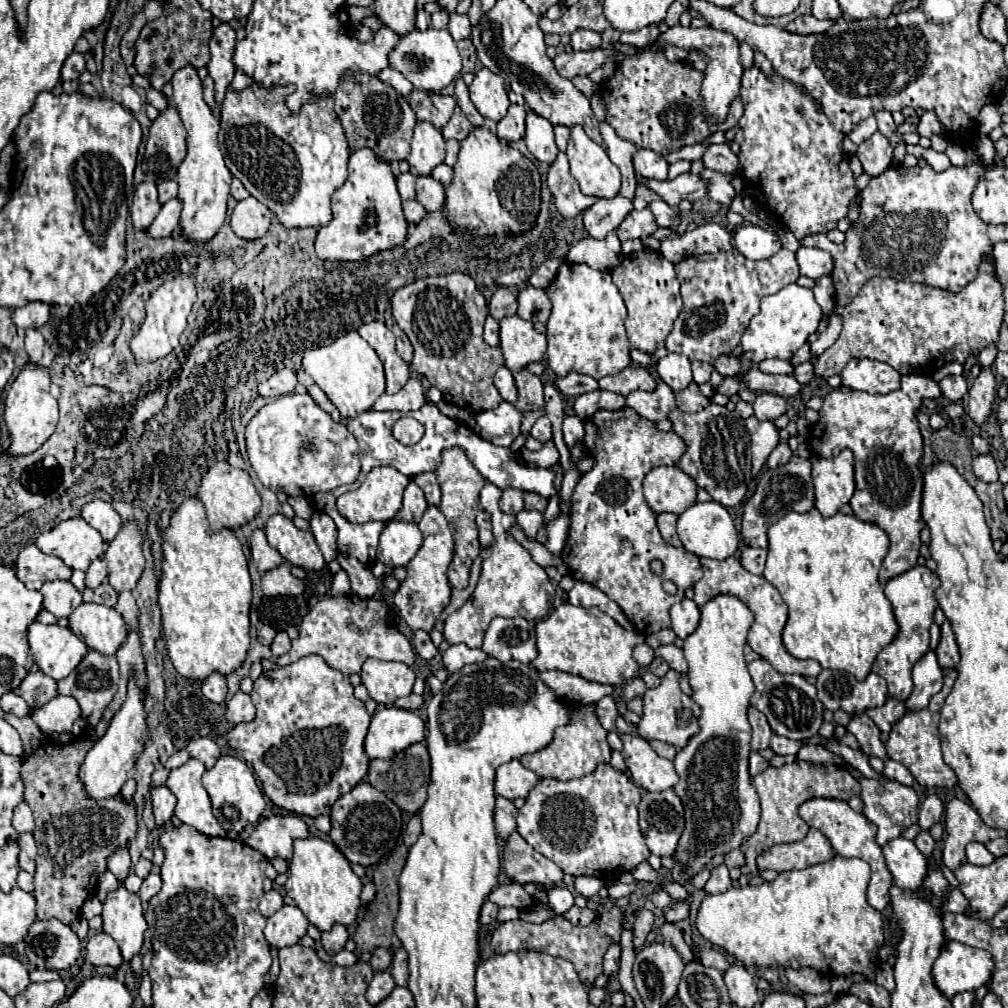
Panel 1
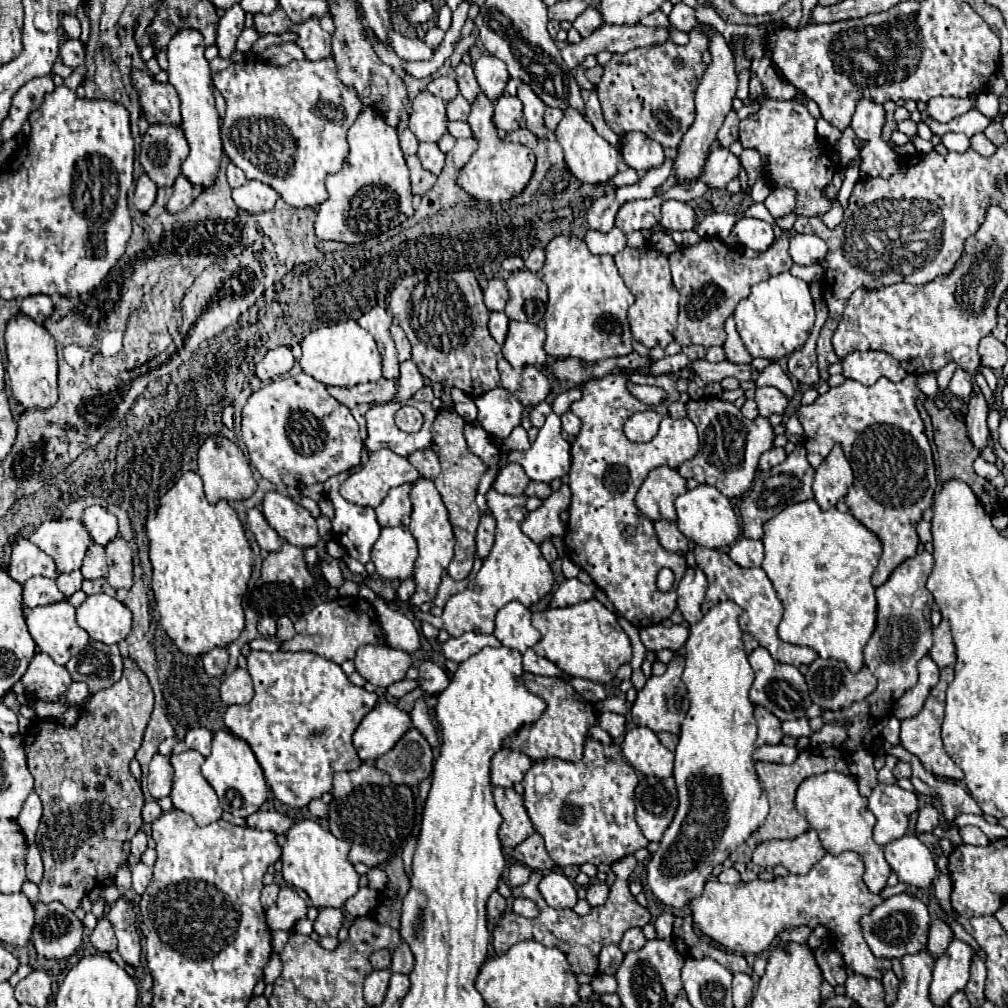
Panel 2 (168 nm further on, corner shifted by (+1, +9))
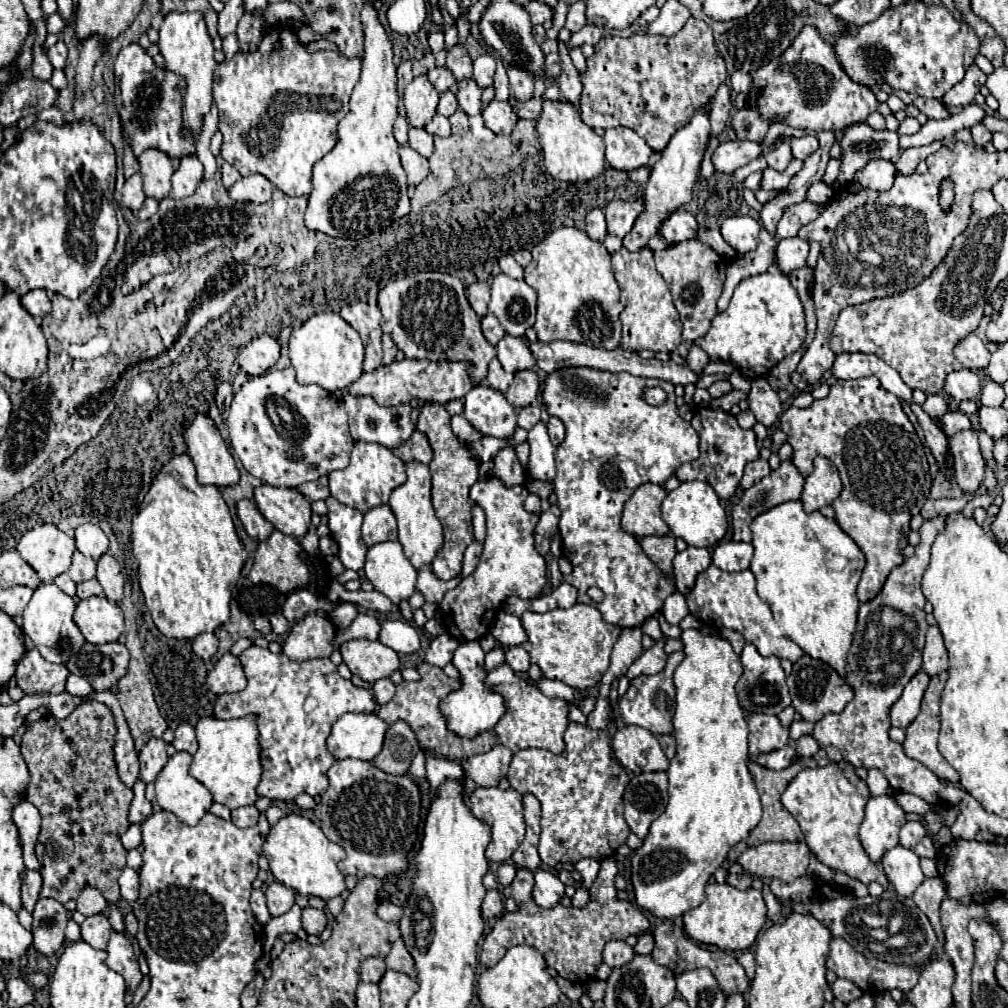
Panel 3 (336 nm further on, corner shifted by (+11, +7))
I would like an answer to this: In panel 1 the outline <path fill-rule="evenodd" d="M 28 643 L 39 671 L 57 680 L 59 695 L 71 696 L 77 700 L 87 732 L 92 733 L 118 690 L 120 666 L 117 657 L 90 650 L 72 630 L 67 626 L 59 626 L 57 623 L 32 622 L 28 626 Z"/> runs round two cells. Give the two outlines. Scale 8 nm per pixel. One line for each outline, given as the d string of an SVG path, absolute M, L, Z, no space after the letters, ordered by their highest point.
M34 621L28 626L28 643L39 671L57 680L69 676L87 656L89 648L67 626Z
M90 650L66 678L58 682L59 695L75 698L82 711L82 720L86 723L88 733L92 733L95 725L103 717L107 705L113 700L120 682L120 666L115 655L103 655Z

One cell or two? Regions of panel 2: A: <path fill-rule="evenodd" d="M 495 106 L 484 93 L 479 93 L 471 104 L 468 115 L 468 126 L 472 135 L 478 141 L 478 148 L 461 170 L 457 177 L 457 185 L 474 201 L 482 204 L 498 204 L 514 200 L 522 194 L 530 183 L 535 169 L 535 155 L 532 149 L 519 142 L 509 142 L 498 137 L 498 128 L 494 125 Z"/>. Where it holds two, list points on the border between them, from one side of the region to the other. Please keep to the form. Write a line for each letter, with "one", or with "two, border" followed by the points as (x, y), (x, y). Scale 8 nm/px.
A: one

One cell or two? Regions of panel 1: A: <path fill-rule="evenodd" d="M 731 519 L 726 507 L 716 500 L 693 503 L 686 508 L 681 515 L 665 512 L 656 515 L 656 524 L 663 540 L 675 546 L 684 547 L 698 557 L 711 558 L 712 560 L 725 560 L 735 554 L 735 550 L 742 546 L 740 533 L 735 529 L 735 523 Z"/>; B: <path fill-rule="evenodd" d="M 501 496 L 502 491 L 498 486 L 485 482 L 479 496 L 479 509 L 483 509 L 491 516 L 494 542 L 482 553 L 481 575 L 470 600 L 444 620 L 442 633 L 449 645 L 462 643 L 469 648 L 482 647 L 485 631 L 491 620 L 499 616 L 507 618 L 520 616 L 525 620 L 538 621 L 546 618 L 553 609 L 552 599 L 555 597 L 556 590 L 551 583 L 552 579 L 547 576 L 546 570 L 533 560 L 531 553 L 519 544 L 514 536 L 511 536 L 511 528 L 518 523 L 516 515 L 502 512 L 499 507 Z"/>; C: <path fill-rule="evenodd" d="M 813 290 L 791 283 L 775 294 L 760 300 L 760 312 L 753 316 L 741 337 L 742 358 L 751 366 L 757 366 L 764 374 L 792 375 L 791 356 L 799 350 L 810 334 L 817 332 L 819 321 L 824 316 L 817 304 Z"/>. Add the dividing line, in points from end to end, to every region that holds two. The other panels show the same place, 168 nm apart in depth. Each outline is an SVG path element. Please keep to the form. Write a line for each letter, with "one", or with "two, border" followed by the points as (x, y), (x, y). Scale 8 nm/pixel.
A: two, border (678, 515), (675, 527), (682, 546)
B: one
C: two, border (788, 361), (786, 359), (768, 358), (762, 359), (756, 365)

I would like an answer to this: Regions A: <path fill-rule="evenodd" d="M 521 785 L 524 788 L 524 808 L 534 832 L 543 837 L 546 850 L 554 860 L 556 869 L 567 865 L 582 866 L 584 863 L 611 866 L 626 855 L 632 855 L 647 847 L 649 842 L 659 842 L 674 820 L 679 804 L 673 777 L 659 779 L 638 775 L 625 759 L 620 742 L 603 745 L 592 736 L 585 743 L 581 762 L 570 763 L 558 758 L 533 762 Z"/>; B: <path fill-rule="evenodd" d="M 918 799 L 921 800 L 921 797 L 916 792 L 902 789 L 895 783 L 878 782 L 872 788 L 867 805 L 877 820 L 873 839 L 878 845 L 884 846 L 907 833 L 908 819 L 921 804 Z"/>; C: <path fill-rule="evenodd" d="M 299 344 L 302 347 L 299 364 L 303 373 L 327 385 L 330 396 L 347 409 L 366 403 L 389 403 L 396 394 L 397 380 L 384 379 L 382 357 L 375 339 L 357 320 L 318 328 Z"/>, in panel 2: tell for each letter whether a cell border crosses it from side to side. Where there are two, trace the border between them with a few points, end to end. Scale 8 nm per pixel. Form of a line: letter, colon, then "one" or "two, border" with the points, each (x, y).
A: two, border (640, 776), (634, 790), (634, 817), (637, 827), (648, 842)
B: one
C: two, border (383, 376), (373, 382), (359, 383), (349, 388), (337, 385), (327, 386)

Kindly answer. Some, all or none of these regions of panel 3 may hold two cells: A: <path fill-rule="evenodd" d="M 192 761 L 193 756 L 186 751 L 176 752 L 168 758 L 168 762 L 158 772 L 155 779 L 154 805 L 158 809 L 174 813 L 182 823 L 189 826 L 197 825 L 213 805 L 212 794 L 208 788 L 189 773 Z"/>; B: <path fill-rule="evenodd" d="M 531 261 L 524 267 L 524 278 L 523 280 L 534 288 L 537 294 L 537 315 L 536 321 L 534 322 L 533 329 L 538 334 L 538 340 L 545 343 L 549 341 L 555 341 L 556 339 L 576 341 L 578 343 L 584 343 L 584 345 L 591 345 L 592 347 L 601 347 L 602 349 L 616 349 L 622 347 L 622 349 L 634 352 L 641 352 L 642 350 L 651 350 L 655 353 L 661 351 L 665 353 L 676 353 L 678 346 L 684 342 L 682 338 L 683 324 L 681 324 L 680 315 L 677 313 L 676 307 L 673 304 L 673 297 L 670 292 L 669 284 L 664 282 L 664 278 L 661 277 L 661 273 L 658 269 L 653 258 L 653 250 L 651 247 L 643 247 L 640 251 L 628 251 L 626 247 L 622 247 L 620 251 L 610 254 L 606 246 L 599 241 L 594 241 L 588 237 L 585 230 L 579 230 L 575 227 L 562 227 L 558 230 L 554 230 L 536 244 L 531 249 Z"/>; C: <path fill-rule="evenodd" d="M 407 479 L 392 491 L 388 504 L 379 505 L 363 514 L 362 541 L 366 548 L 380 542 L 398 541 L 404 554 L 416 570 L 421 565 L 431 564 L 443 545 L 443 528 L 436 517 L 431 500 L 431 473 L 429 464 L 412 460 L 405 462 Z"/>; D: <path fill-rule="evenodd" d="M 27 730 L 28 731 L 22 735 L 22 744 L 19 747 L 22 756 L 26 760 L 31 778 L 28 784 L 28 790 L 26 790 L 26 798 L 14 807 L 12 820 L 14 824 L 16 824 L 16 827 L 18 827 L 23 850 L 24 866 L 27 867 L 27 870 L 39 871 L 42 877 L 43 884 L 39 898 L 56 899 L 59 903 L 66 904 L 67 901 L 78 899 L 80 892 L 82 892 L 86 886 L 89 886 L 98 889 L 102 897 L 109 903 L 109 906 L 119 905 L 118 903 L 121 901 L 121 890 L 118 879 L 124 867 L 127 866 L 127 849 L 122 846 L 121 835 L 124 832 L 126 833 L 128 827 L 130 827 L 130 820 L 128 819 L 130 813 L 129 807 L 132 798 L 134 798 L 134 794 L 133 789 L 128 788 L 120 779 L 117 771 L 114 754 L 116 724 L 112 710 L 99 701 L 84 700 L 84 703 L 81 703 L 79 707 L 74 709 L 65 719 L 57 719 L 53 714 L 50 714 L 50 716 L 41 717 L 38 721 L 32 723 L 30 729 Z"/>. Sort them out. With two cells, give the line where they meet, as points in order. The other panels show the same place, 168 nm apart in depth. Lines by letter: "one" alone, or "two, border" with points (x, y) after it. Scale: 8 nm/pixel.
A: one
B: two, border (611, 254), (611, 270), (619, 287), (619, 300), (623, 307), (618, 316), (620, 345)
C: two, border (388, 504), (395, 517), (398, 540)
D: two, border (24, 800), (27, 800), (40, 815), (40, 829), (34, 845), (39, 870)

